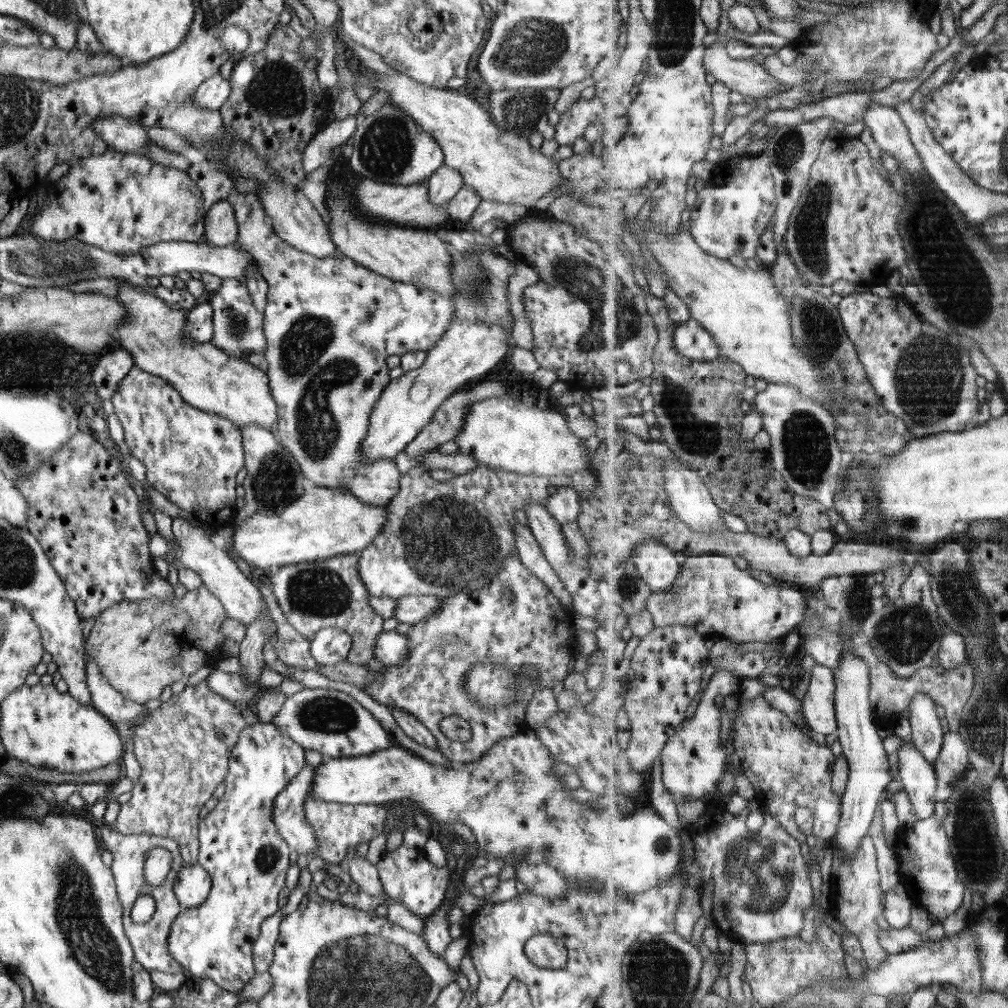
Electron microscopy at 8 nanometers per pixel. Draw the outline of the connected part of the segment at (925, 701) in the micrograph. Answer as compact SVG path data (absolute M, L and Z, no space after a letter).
M918 694L911 705L911 723L915 746L935 766L939 762L946 742L946 719L940 716L938 702L930 694Z

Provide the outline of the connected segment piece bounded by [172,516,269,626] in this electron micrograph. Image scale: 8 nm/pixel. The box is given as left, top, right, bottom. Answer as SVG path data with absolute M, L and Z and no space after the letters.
M177 516L172 520L172 531L180 548L180 554L175 558L177 571L178 567L184 566L197 572L203 585L220 599L228 618L242 621L248 626L252 621L256 621L258 615L266 615L269 612L267 596L238 569L238 565L224 548L212 543L203 529L186 518Z

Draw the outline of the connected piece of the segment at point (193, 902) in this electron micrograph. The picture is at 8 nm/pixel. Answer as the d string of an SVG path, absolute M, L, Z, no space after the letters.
M196 862L184 864L178 871L173 891L177 896L182 909L196 908L202 904L211 889L211 880L208 871Z

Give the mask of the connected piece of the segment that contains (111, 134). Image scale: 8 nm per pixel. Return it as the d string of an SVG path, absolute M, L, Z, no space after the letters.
M116 114L94 119L92 130L109 145L110 149L123 153L144 155L152 143L146 127Z

